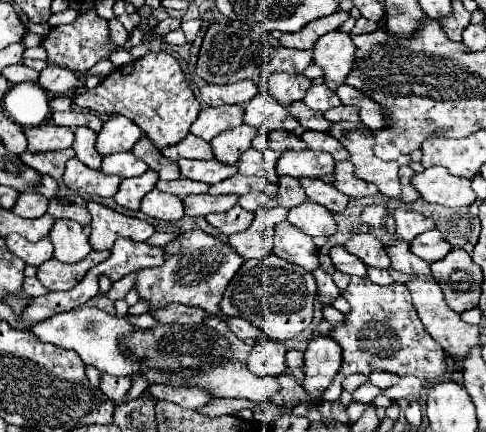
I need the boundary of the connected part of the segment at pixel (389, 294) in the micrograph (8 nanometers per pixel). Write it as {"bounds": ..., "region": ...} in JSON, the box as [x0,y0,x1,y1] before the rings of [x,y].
{"bounds":[323,276,447,402],"region":[[[351,276],[351,284],[343,290],[343,298],[349,302],[351,310],[345,314],[345,320],[333,324],[333,330],[329,332],[343,350],[343,362],[331,386],[323,394],[325,400],[333,402],[339,398],[341,382],[349,374],[369,376],[375,370],[385,370],[399,376],[413,374],[423,380],[439,380],[443,376],[447,368],[445,352],[423,328],[411,302],[411,292],[405,284],[377,286],[369,282],[369,278]]]}

